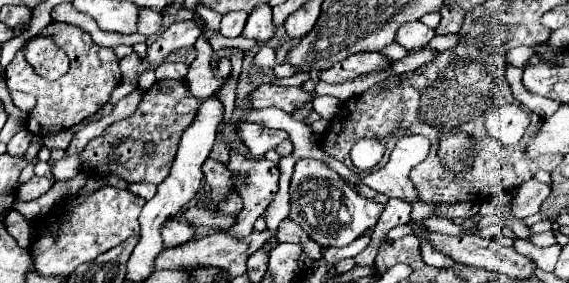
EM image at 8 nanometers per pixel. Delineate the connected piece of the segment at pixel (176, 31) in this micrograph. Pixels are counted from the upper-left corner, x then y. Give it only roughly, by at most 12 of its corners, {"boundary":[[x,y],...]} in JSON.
{"boundary":[[193,21],[167,27],[147,49],[157,67],[181,47],[193,47],[201,27]]}

